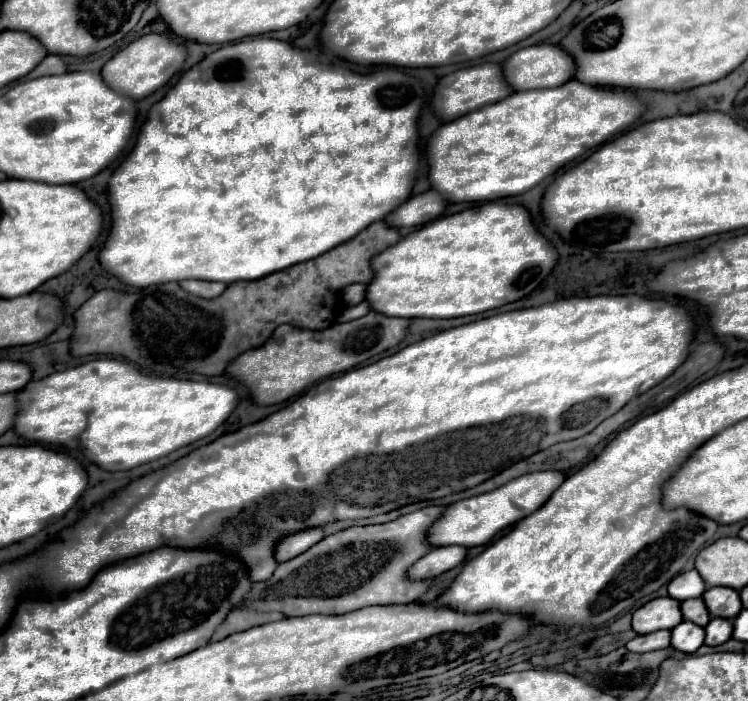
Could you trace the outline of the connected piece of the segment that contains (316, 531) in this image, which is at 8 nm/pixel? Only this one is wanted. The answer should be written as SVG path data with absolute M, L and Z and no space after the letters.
M312 528L312 530L304 530L300 534L290 534L286 536L278 548L276 548L276 558L280 560L290 560L298 554L302 554L302 550L308 550L310 546L314 546L314 542L322 540L322 528Z

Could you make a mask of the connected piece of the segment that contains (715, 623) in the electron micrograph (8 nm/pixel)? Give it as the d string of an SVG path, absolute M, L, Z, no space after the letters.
M712 618L704 630L706 630L704 644L708 646L718 646L732 638L732 622L726 618Z

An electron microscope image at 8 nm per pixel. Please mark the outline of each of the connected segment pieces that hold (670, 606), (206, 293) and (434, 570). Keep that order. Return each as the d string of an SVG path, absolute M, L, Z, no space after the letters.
M654 598L638 608L632 616L632 628L636 634L648 634L656 630L672 630L682 622L680 602L674 598Z
M186 280L186 282L180 282L180 286L184 290L188 290L190 294L194 294L198 298L206 298L206 300L220 296L226 288L226 284L222 284L222 282L206 282L206 280Z
M442 546L434 548L426 554L426 558L420 558L410 568L410 578L436 578L446 570L452 570L466 558L466 548L462 546Z

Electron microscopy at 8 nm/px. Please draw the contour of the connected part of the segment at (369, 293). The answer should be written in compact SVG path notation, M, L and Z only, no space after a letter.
M488 202L466 208L460 214L436 218L376 254L372 258L374 278L366 286L366 302L374 312L394 318L458 318L482 314L528 296L552 272L556 262L556 250L534 228L526 208Z

